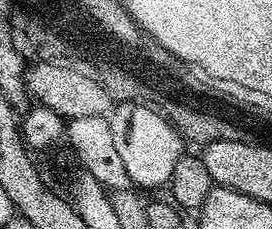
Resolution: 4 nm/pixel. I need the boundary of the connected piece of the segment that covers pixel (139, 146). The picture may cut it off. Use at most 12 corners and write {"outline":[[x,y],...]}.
{"outline":[[142,101],[109,112],[135,188],[165,188],[184,140]]}

